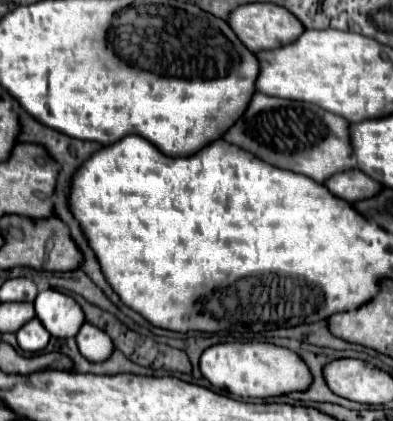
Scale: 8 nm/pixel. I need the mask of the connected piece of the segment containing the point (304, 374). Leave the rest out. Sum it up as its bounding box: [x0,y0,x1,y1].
[200,343,312,399]

